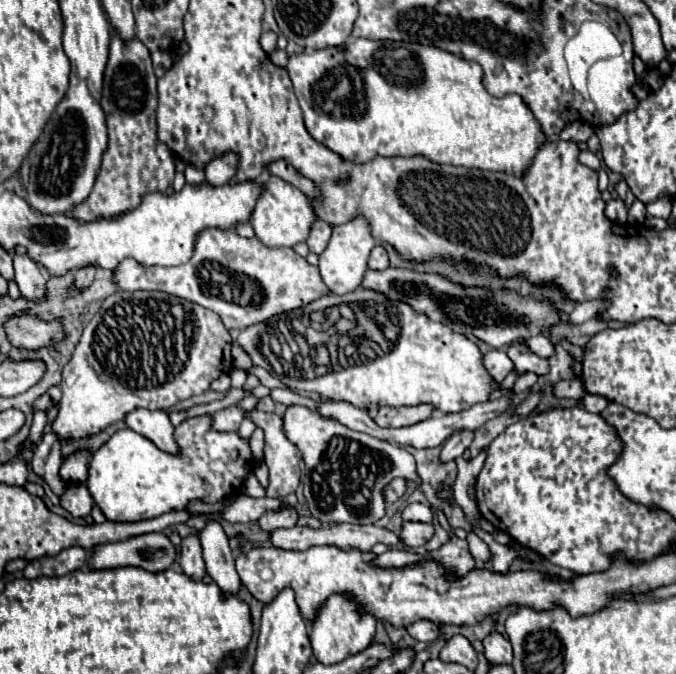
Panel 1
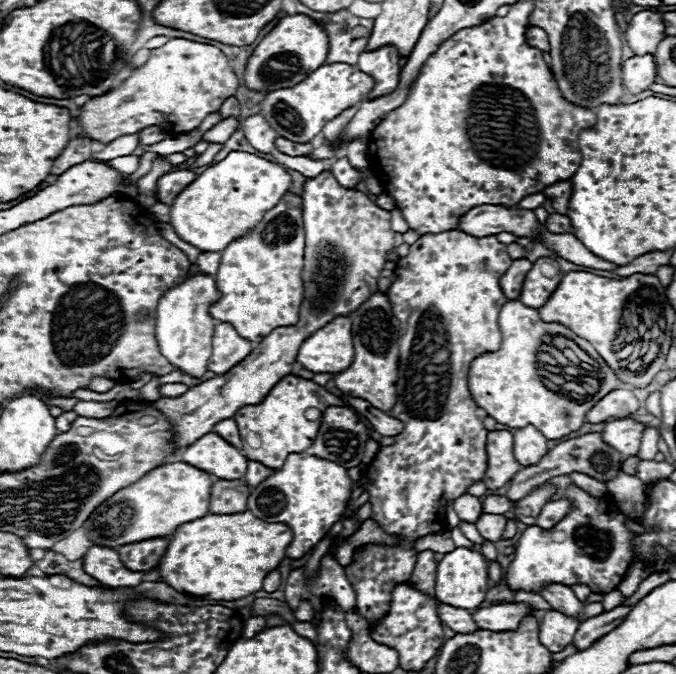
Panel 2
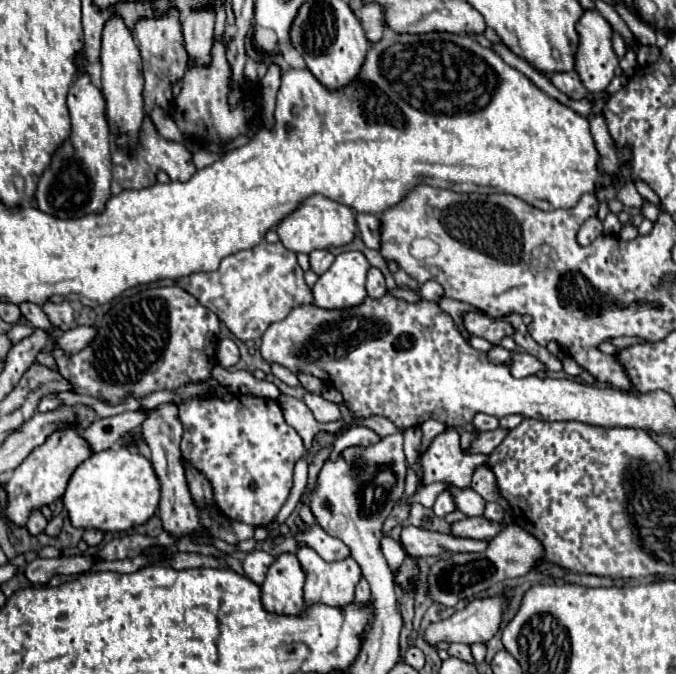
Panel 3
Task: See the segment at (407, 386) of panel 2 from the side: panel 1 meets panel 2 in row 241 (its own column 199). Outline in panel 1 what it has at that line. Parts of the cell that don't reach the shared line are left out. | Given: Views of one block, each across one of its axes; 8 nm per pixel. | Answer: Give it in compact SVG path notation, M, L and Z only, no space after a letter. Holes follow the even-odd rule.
M198 416L182 422L176 426L176 442L182 450L182 456L172 456L156 448L154 442L148 438L132 432L130 428L118 430L100 450L94 452L88 464L88 492L94 500L94 504L102 510L102 514L112 522L138 522L156 518L160 514L172 512L172 510L184 510L184 506L192 498L202 498L204 502L216 502L224 496L230 496L232 492L238 492L244 484L244 478L248 470L252 470L254 462L250 464L250 446L248 440L242 440L238 434L230 432L214 432L210 430L210 416Z

